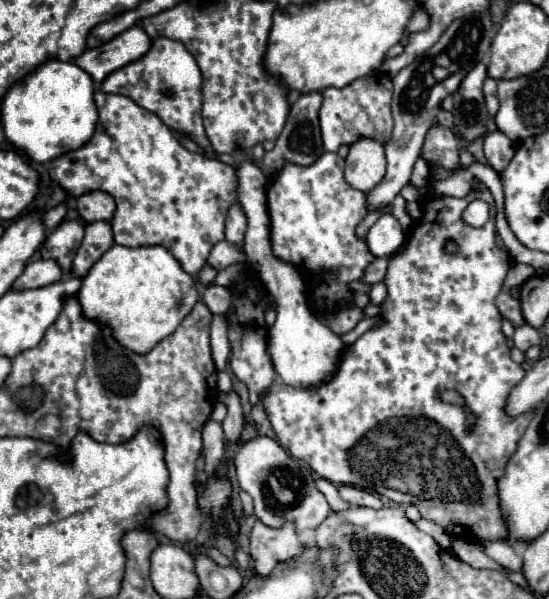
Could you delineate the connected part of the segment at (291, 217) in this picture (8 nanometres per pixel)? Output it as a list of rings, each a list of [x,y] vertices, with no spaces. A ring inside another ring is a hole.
[[[324,153],[314,165],[310,167],[294,167],[292,163],[286,163],[286,167],[270,181],[268,185],[268,215],[270,215],[270,239],[272,239],[272,251],[274,255],[282,257],[286,263],[298,267],[300,271],[310,273],[326,273],[328,277],[308,277],[308,299],[314,309],[342,309],[348,307],[352,291],[348,289],[348,283],[362,277],[362,271],[366,263],[374,261],[374,255],[370,255],[366,241],[356,239],[354,229],[356,225],[366,217],[366,195],[354,187],[350,187],[342,177],[342,157],[338,153]],[[342,271],[346,271],[346,277],[338,277]]]

